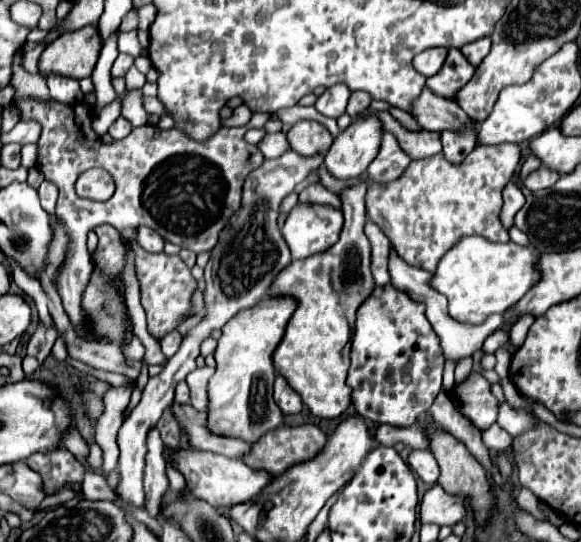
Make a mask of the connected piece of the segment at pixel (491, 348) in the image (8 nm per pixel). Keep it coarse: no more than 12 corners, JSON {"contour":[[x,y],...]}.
{"contour":[[497,329],[485,341],[485,353],[495,353],[507,345],[511,353],[515,347],[509,343],[509,335]]}

